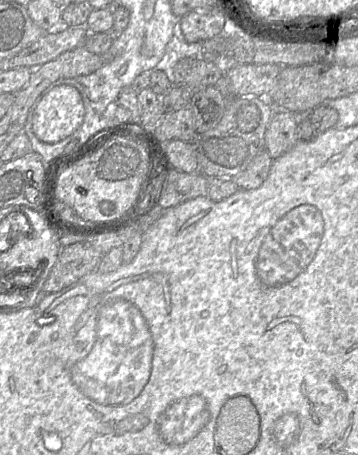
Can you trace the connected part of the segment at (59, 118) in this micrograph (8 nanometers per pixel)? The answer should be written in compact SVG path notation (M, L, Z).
M71 85L47 90L33 105L32 131L42 142L53 144L72 135L83 123L84 104L80 92Z

